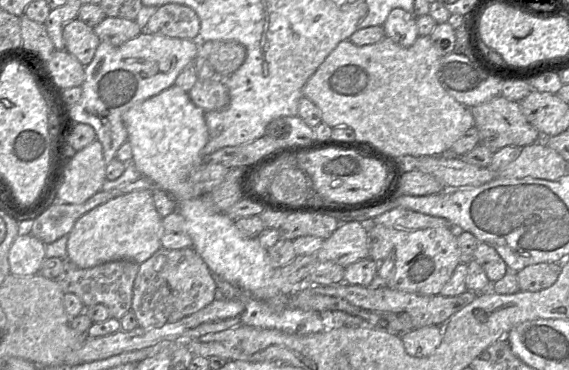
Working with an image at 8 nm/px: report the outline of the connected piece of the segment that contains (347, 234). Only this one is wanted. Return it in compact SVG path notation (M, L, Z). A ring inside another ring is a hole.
M358 221L340 223L316 252L319 261L332 261L344 268L369 258L368 228Z

